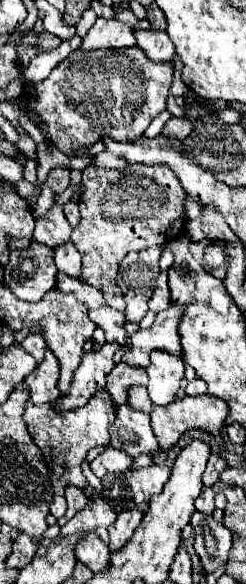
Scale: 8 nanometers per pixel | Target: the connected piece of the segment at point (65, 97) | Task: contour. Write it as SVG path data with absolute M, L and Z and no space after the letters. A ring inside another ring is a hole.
M123 48L123 50L75 50L61 64L57 64L47 80L41 84L25 84L23 96L29 102L29 108L37 114L35 122L43 136L53 142L65 156L77 156L79 150L91 148L99 138L111 136L111 140L127 142L137 140L147 130L149 122L165 110L167 94L173 80L171 62L151 62L141 48Z

